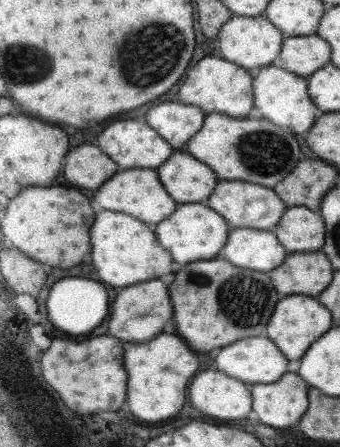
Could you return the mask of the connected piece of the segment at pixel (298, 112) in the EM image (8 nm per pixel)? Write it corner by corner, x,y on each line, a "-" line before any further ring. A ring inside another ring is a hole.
275,62
260,68
253,78
252,87
254,112
261,112
265,120
277,126
287,126
297,134
305,134
322,115
307,94
307,79
275,66

